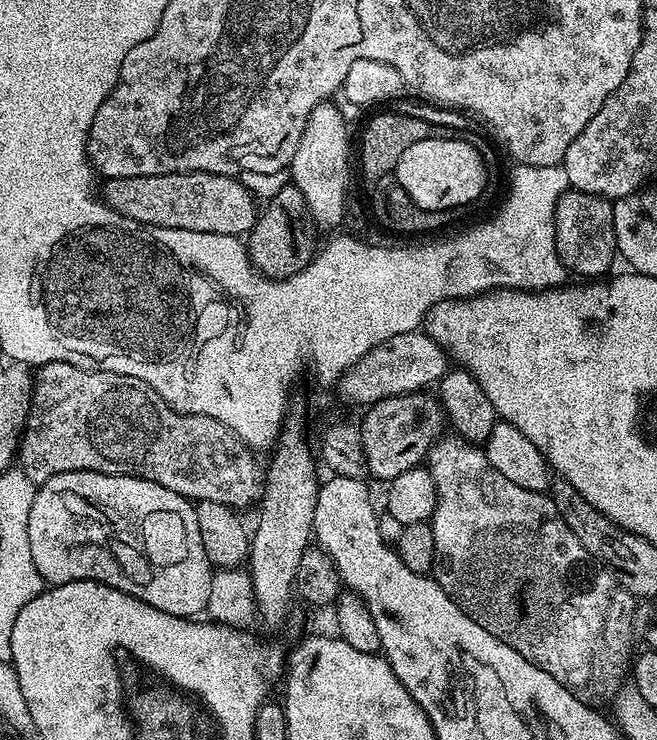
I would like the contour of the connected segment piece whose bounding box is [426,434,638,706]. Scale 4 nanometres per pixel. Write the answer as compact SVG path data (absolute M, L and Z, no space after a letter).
M445 434L428 451L426 467L430 478L434 478L436 487L436 509L430 521L434 534L434 558L430 571L432 579L438 582L438 586L442 586L442 590L446 590L446 594L467 616L474 618L474 622L478 622L478 626L482 626L482 630L490 630L490 634L494 634L494 638L498 638L502 642L506 642L506 646L518 650L518 654L522 654L522 658L526 658L534 666L546 670L546 674L550 674L550 678L558 678L558 682L562 682L562 686L566 686L566 690L570 690L570 694L574 694L574 698L593 706L611 705L620 689L625 687L626 677L629 675L630 665L634 659L631 615L634 614L638 605L637 597L631 596L604 565L596 563L593 556L582 546L582 542L578 542L574 530L570 530L570 526L566 526L562 514L558 514L558 506L554 506L551 495L526 490L526 486L518 486L518 482L510 482L510 478L498 474L498 470L494 470L494 466L490 466L483 447L455 434Z

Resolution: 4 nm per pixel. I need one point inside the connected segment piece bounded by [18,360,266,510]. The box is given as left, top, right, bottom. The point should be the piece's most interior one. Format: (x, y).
(81, 420)

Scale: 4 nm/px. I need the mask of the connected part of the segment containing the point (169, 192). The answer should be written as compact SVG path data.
M213 172L146 174L103 181L103 199L108 207L139 224L174 230L198 230L206 234L243 237L252 231L258 204L243 179Z

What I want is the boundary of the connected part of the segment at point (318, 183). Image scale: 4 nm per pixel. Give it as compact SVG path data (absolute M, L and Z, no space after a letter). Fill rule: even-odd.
M325 102L314 106L306 130L302 130L302 142L298 142L298 150L294 150L290 165L291 183L302 190L302 198L306 198L312 222L320 230L340 228L344 222L339 214L349 203L348 155L351 152L353 155L354 148L348 145L348 128L344 125L344 116L334 105Z

